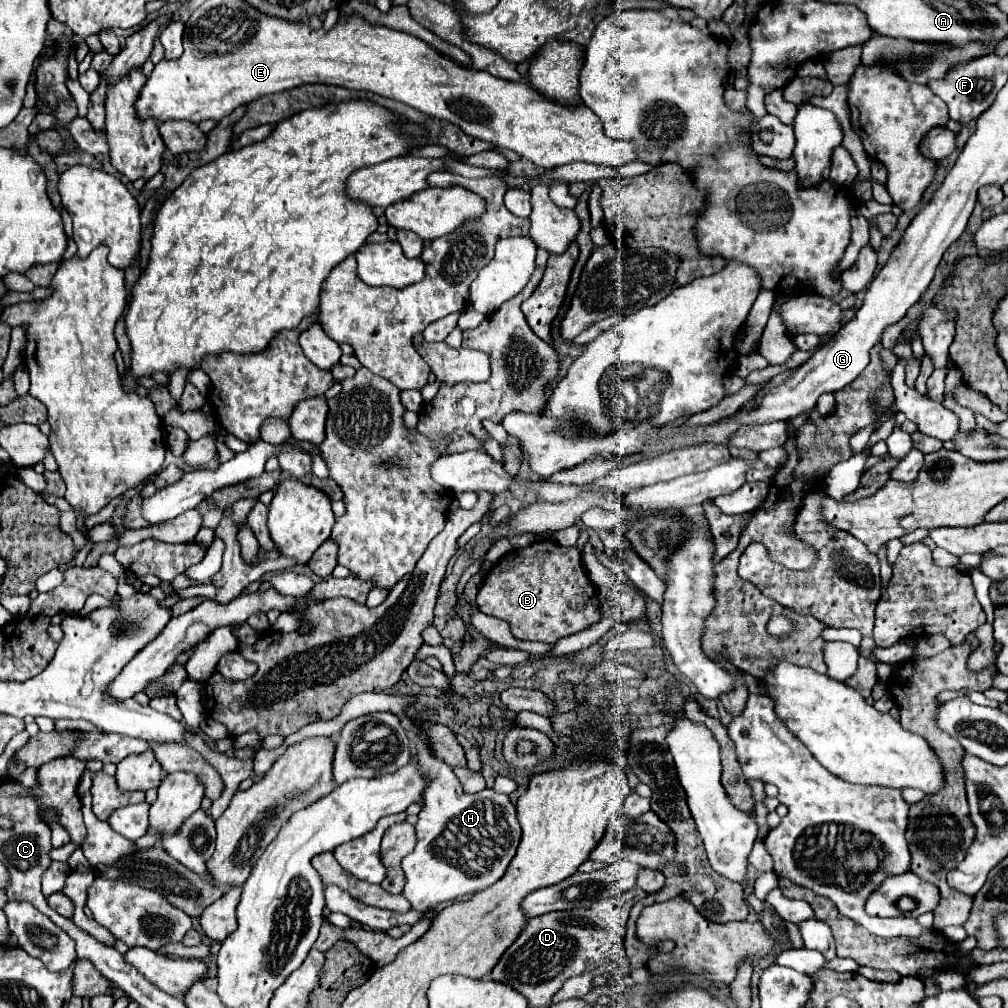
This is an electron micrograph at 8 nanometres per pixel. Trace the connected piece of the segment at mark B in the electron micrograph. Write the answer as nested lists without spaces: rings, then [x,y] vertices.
[[[546,538],[546,540],[532,542],[532,544],[526,546],[526,548],[512,550],[512,552],[508,552],[504,558],[500,558],[500,560],[492,566],[492,570],[484,576],[484,582],[482,582],[482,586],[480,586],[478,594],[476,594],[476,606],[478,606],[484,614],[488,614],[488,616],[494,616],[494,618],[498,618],[498,620],[506,620],[506,622],[510,624],[510,630],[512,630],[514,638],[518,638],[518,640],[536,640],[536,642],[544,642],[544,644],[554,644],[556,640],[560,640],[560,638],[564,638],[564,636],[570,636],[570,634],[576,634],[576,632],[588,628],[590,624],[594,624],[594,622],[600,618],[600,604],[598,604],[598,598],[594,596],[595,594],[597,594],[597,589],[582,565],[582,554],[580,554],[580,550],[574,548],[574,546],[572,546],[572,548],[560,546],[560,544],[554,542],[552,538]]]

